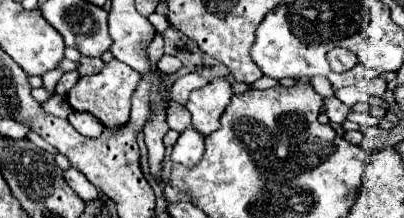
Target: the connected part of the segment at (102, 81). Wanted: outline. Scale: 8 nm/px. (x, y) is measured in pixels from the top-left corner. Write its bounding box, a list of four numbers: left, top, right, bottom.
[66,58,140,128]

